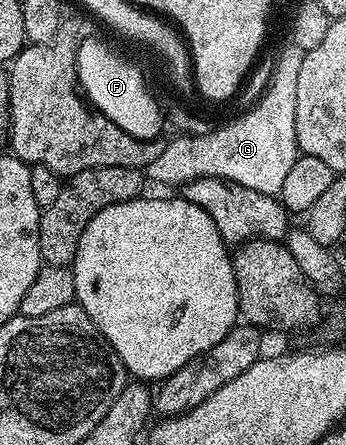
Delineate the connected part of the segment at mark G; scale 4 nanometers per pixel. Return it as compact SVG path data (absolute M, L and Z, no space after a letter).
M289 45L273 67L273 80L265 96L246 115L222 127L214 126L205 135L178 134L177 139L168 140L163 153L147 168L148 178L165 187L180 189L201 177L223 177L247 185L255 193L280 196L283 181L299 154L295 137L295 89L299 89L299 69L305 53L303 48Z

